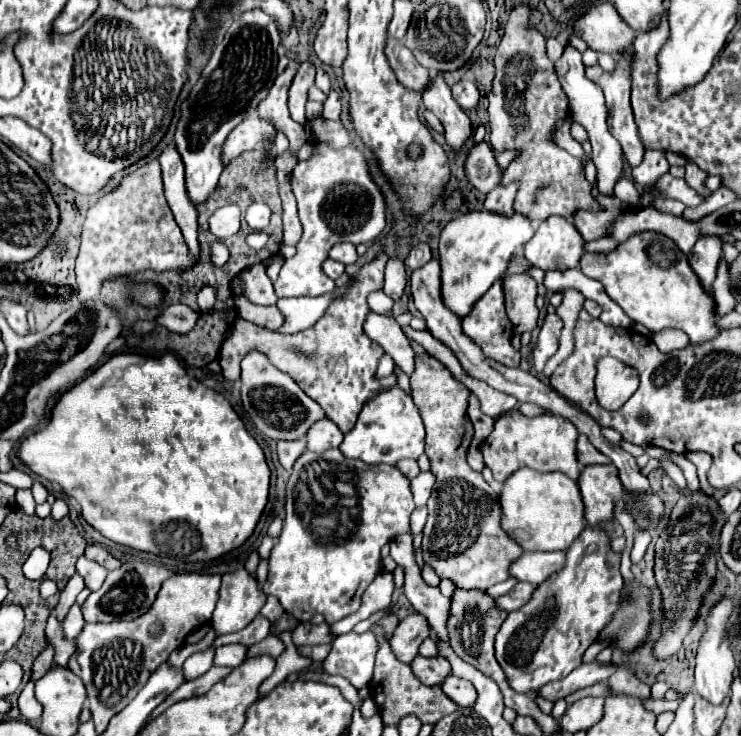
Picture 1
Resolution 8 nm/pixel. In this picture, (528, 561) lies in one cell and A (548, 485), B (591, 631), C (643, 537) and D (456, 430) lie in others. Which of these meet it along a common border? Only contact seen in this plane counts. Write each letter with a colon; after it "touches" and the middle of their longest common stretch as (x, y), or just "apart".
A: touches (543, 550)
B: touches (555, 571)
C: apart
D: touches (513, 561)

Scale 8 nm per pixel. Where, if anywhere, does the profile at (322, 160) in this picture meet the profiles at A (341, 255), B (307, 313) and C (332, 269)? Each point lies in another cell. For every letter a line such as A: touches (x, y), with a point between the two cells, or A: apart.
A: touches (340, 243)
B: touches (308, 296)
C: touches (324, 271)

